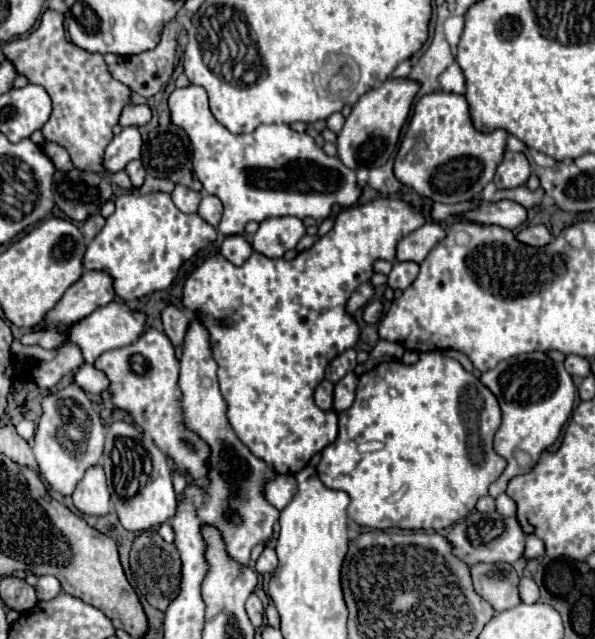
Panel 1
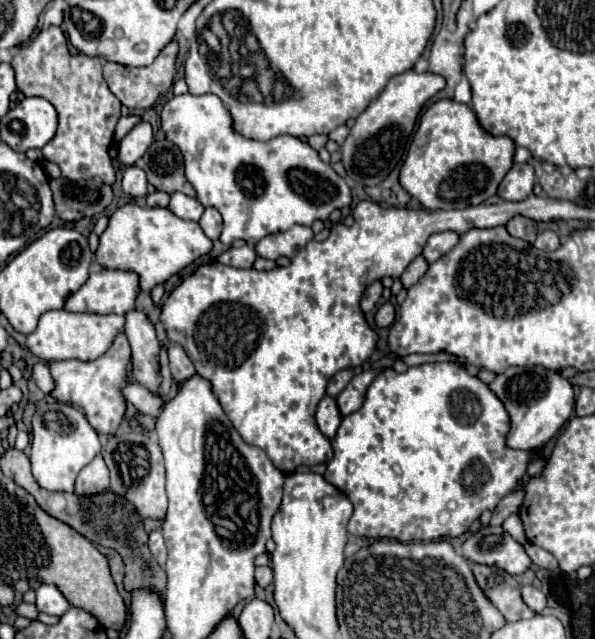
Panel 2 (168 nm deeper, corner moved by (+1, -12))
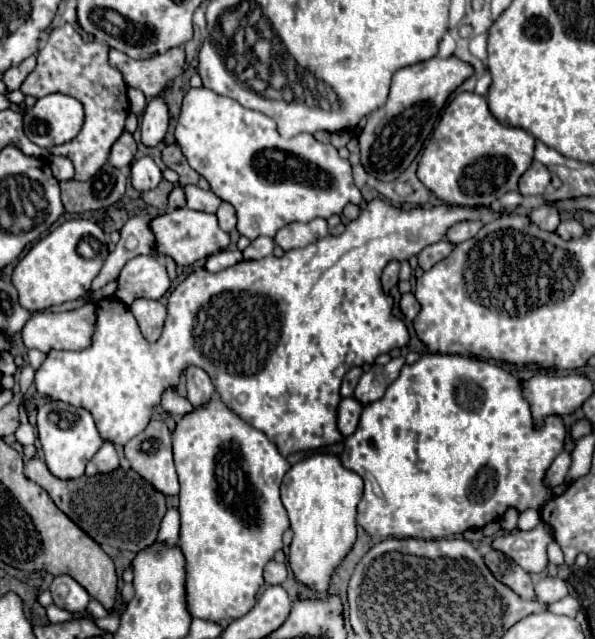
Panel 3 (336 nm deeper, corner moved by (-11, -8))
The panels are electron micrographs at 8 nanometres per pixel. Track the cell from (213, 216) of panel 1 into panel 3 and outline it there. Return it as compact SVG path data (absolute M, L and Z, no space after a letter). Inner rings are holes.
M222 202L220 208L218 208L218 212L216 212L216 216L218 216L218 224L220 224L220 228L224 232L230 232L236 226L236 212L234 212L232 204Z

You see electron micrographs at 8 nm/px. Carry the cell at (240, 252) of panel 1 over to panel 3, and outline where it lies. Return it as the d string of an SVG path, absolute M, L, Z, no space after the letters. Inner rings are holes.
M260 236L250 242L250 246L244 250L244 260L258 260L264 256L270 256L274 250L274 240L268 236Z

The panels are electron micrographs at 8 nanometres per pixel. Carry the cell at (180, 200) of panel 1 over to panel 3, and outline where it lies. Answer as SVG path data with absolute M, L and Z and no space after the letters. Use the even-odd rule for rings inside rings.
M184 186L184 194L186 194L188 208L192 208L192 210L216 212L218 206L222 204L222 200L220 200L214 192L210 192L210 190L200 190L198 186Z

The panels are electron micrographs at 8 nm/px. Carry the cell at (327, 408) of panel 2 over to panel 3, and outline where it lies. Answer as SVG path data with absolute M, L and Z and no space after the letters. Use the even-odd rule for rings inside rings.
M342 398L338 404L338 430L342 436L350 436L360 420L362 404L356 398Z

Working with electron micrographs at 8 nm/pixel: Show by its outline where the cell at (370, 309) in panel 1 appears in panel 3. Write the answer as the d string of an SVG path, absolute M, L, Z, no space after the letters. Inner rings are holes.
M412 292L402 294L402 298L400 298L400 312L404 314L406 320L412 320L418 314L418 304L416 304L416 298L414 298Z

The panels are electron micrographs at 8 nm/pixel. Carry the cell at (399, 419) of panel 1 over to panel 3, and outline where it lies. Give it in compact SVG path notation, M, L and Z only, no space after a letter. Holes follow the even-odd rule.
M426 354L414 366L406 364L400 370L400 376L388 386L386 394L380 400L364 406L360 424L356 432L346 438L340 460L344 468L356 472L364 480L364 496L358 504L358 526L362 526L370 536L438 540L438 538L450 538L454 534L462 534L468 528L482 528L488 522L500 518L506 512L506 508L516 508L520 512L526 508L540 508L540 504L544 504L544 500L548 500L550 496L550 492L542 486L544 472L548 470L552 460L564 450L564 438L566 438L566 428L562 424L562 418L558 416L550 416L546 418L546 424L542 428L534 428L530 406L520 392L518 378L512 376L508 370L494 366L490 362L482 362L482 360L474 362L466 356L456 356L456 354Z

